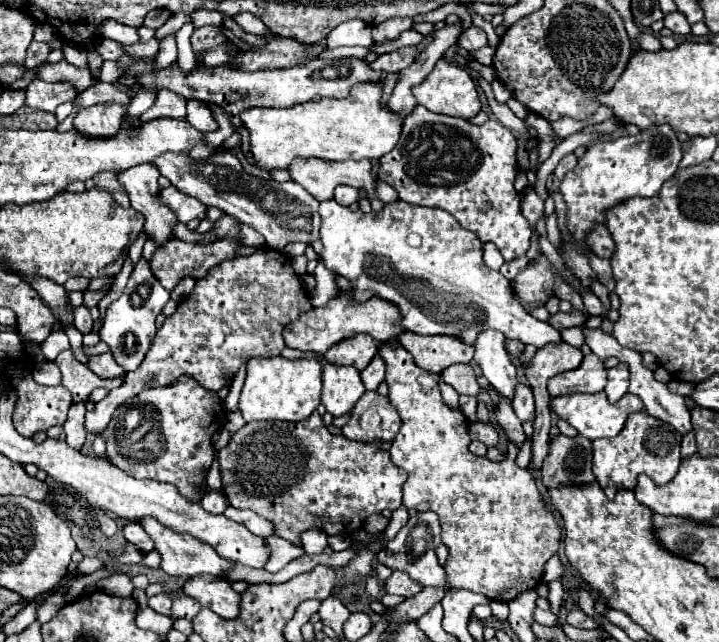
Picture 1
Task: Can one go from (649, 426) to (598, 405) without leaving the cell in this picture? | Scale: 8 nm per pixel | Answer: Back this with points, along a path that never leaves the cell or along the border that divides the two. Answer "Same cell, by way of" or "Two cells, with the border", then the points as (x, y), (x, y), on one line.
Two cells, with the border (593, 440), (616, 437), (624, 428), (631, 414), (645, 410)

